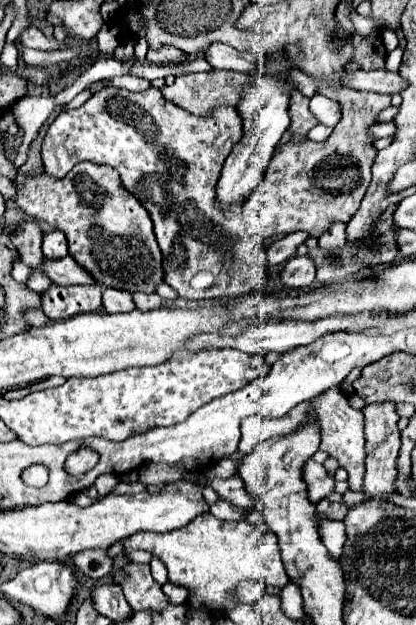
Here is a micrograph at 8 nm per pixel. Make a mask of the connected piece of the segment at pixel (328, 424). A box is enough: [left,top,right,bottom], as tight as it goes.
[240,387,366,491]

